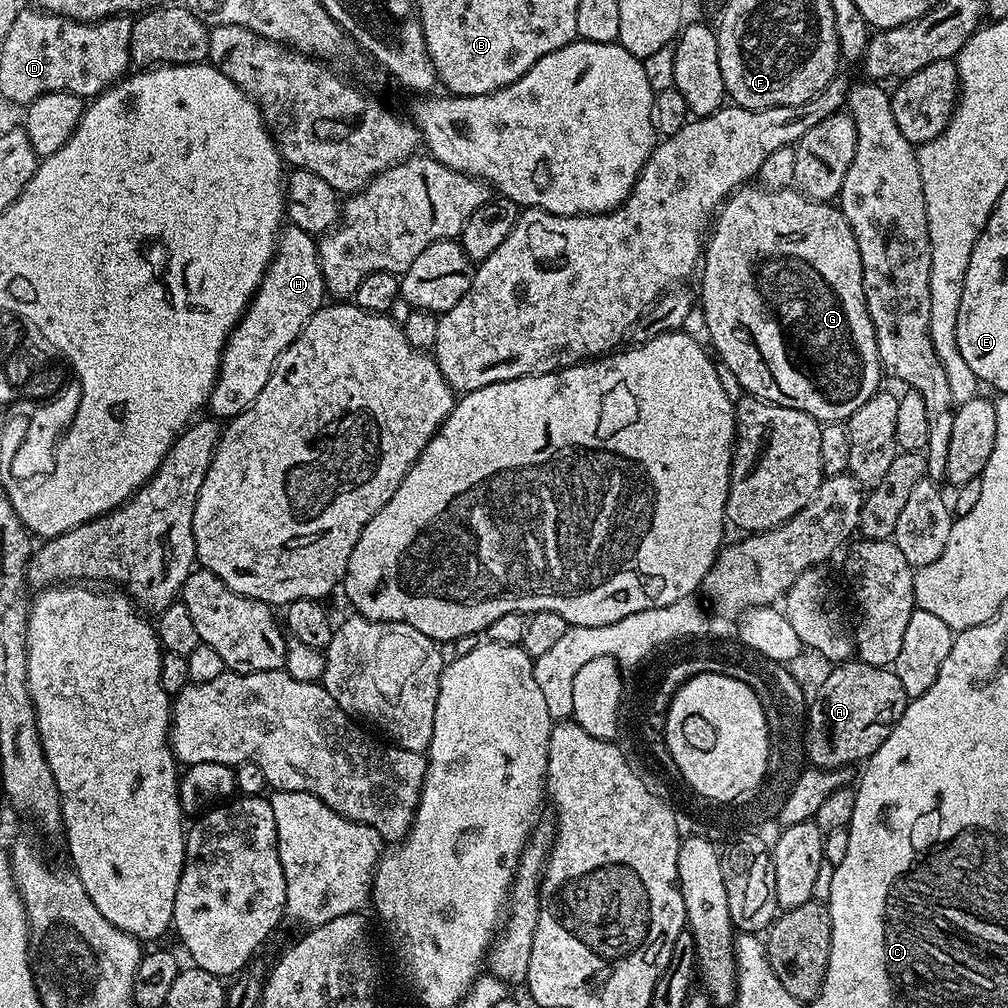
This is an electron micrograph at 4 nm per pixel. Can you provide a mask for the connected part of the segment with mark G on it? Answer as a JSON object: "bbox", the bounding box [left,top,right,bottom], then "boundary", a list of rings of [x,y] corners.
{"bbox":[698,186,881,422],"boundary":[[[740,186],[723,201],[719,209],[720,217],[712,228],[712,237],[707,237],[706,247],[702,252],[702,267],[699,269],[700,296],[698,292],[698,308],[704,311],[704,328],[716,347],[715,355],[719,363],[744,387],[747,395],[757,400],[767,400],[770,404],[781,404],[787,408],[797,408],[810,414],[821,422],[844,422],[862,406],[875,392],[881,391],[880,355],[876,345],[874,326],[870,322],[868,303],[864,297],[864,271],[862,258],[858,254],[858,242],[854,242],[854,234],[841,214],[839,207],[828,202],[809,200],[799,190],[777,188],[775,190],[763,186]]]}

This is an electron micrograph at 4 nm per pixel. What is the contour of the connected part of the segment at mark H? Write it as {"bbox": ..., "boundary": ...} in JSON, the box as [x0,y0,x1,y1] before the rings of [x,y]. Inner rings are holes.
{"bbox":[206,223,326,422],"boundary":[[[289,223],[276,241],[276,252],[264,277],[256,287],[256,295],[244,309],[224,347],[220,359],[220,373],[208,399],[206,408],[213,417],[227,422],[245,412],[262,394],[262,386],[270,378],[278,358],[298,338],[306,322],[326,303],[324,275],[320,265],[320,250],[313,233]]]}

